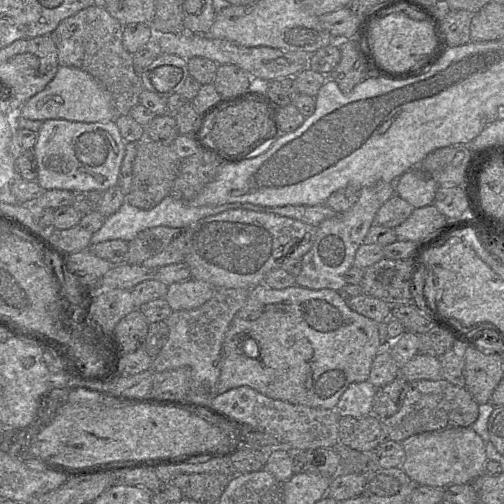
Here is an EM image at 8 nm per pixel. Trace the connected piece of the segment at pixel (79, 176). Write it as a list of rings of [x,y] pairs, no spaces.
[[[48,119],[37,132],[33,147],[38,166],[37,182],[44,190],[62,189],[74,193],[106,191],[118,185],[126,142],[115,121],[74,122]]]

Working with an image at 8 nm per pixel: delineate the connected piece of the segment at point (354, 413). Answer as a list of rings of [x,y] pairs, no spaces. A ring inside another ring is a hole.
[[[368,380],[349,385],[340,397],[335,411],[339,416],[363,417],[372,413],[377,388]]]

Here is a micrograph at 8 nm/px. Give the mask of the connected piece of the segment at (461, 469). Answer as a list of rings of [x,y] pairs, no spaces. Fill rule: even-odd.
[[[471,427],[419,433],[406,438],[401,444],[405,452],[401,467],[417,485],[447,488],[471,483],[484,473],[488,461],[485,441]]]

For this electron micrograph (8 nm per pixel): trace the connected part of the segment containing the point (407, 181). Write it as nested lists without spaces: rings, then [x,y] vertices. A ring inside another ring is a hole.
[[[413,168],[402,174],[395,182],[395,194],[406,200],[414,208],[432,205],[439,185],[422,172]]]

